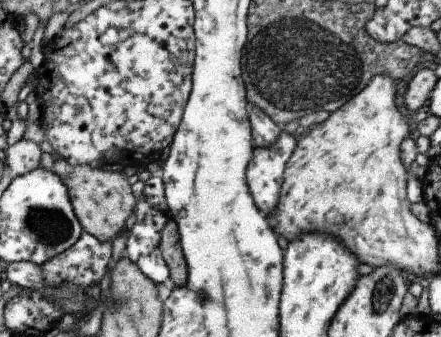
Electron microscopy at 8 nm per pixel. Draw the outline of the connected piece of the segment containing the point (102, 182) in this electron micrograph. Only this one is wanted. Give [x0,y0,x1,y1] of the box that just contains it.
[52,156,136,241]

